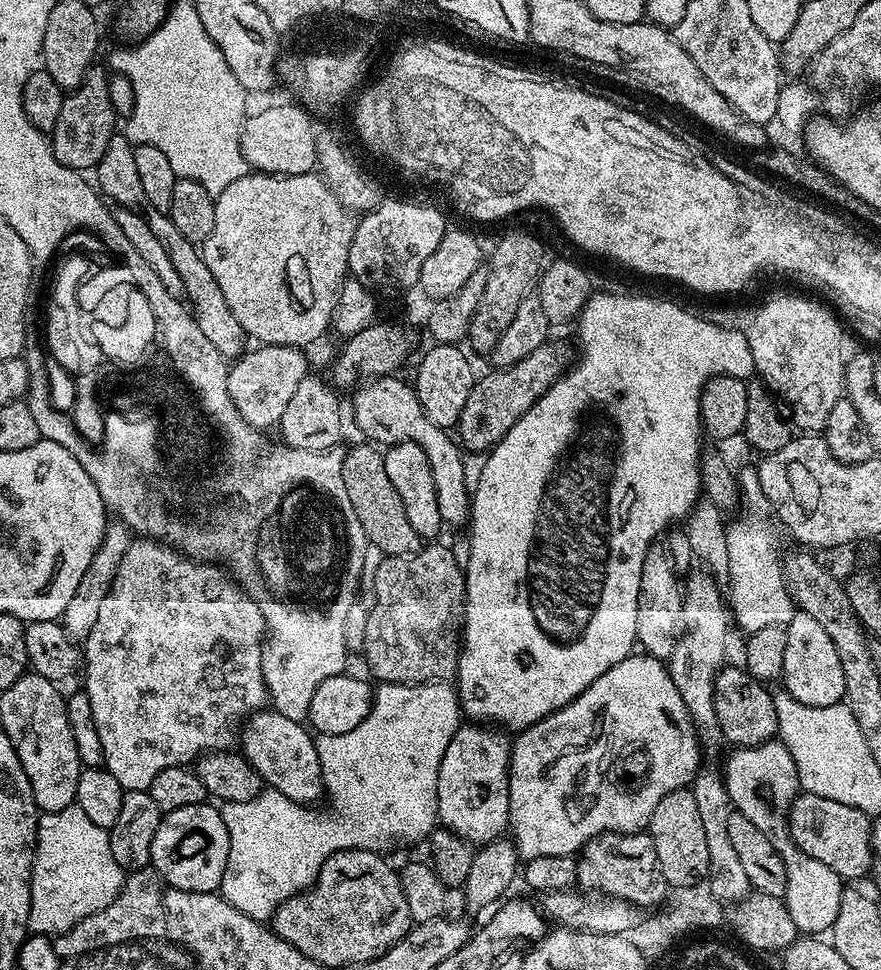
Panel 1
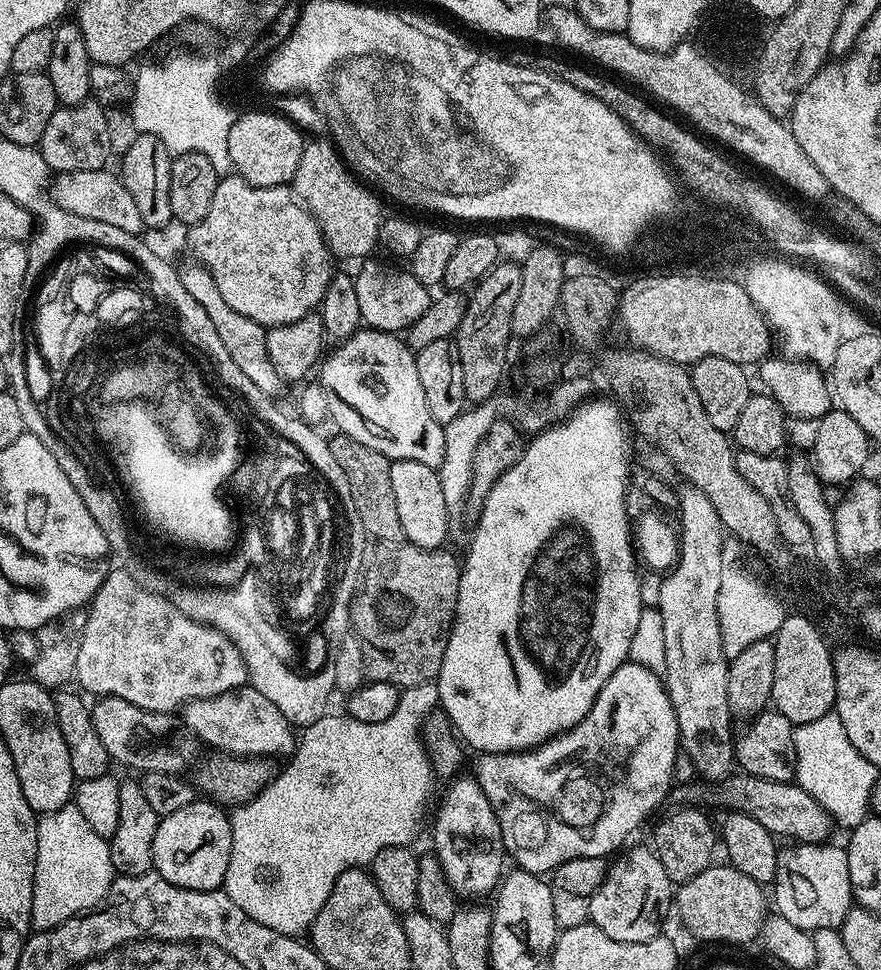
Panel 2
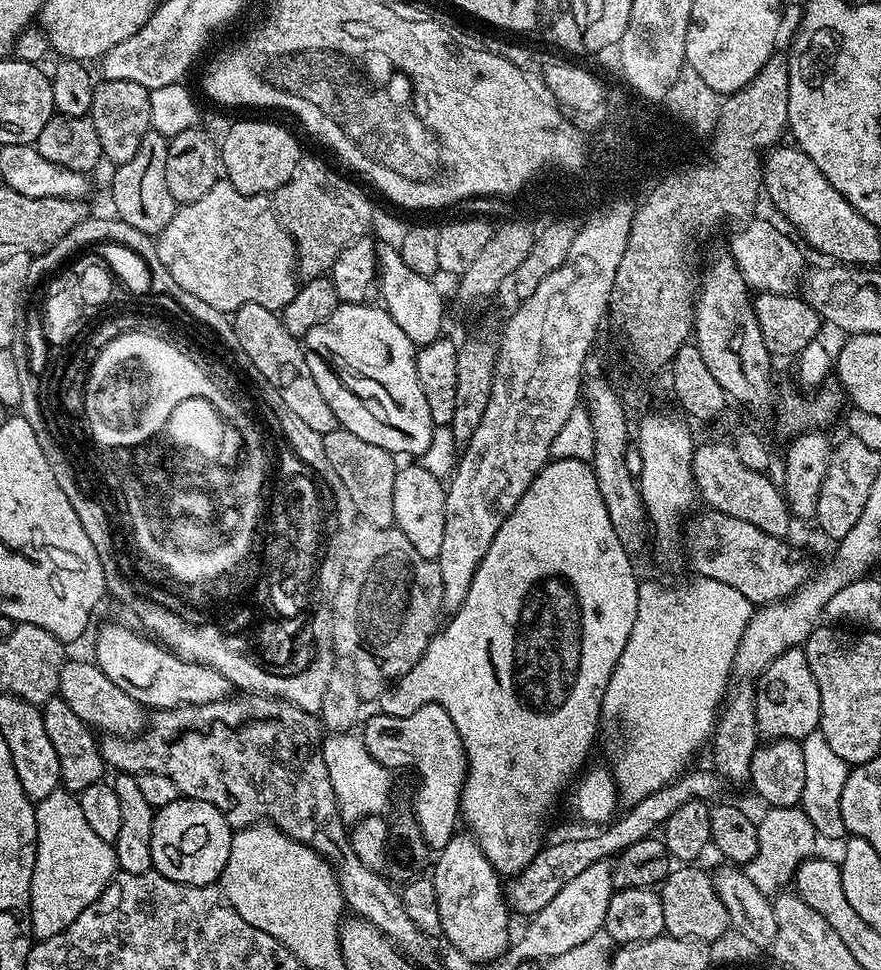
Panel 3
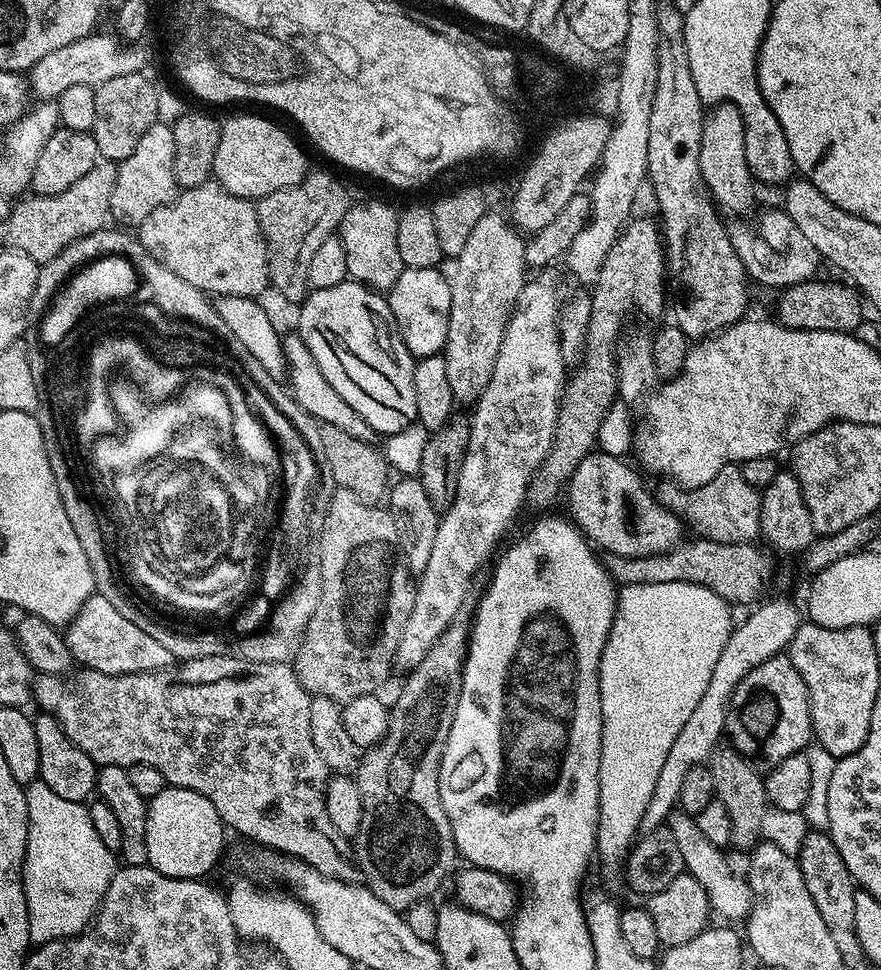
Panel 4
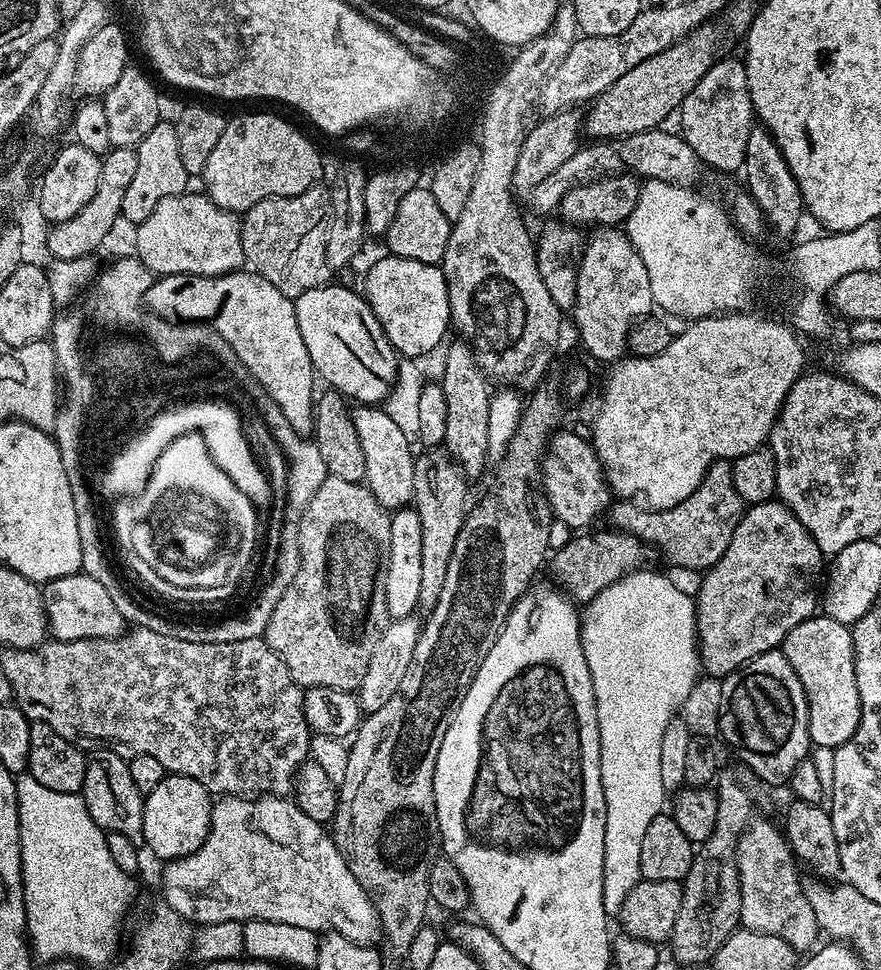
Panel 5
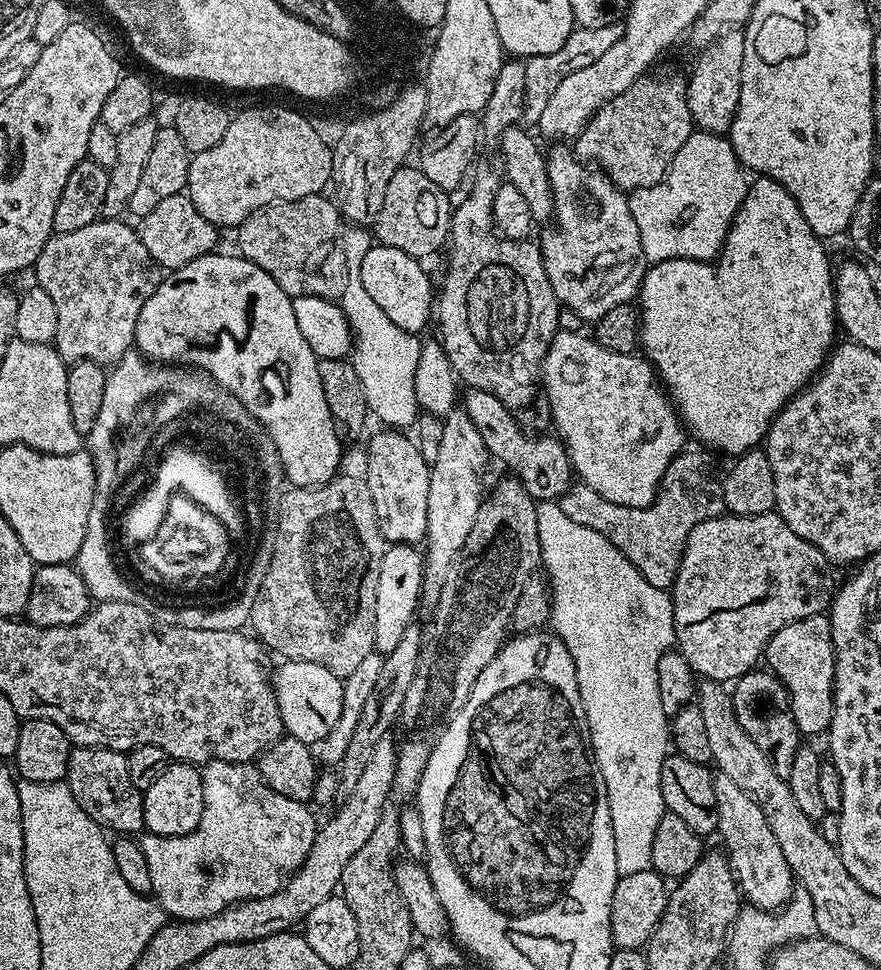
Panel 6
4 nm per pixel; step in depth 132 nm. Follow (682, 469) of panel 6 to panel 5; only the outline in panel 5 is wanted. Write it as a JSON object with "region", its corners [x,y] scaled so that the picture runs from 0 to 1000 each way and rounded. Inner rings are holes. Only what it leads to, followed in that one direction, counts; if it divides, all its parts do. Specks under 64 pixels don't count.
{"region":[[[812,474],[804,481],[799,496],[770,522],[757,524],[750,528],[741,528],[719,516],[700,514],[694,521],[694,543],[700,548],[720,552],[737,563],[742,563],[763,581],[772,586],[808,585],[820,571],[824,571],[824,563],[829,563],[829,555],[833,555],[833,546],[838,546],[838,538],[847,527],[844,514],[833,505],[833,489],[827,475]]]}

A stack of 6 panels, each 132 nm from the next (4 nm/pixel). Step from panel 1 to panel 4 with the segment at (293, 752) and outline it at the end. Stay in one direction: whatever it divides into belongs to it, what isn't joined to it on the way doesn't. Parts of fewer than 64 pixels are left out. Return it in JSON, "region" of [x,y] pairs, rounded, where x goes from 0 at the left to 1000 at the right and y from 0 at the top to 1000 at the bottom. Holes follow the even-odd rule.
{"region":[[[112,612],[98,616],[93,629],[89,629],[86,636],[75,644],[72,657],[87,686],[118,695],[137,697],[153,693],[180,693],[196,684],[193,670],[184,667],[176,658],[170,658],[170,654],[157,649],[148,637],[134,633],[134,629],[129,629],[129,625]]]}

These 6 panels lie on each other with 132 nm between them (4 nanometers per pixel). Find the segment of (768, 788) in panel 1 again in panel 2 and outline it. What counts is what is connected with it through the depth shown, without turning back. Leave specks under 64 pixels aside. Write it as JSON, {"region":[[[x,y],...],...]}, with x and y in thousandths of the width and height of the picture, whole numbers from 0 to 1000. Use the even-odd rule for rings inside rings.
{"region":[[[944,868],[933,870],[896,869],[894,875],[883,877],[881,894],[880,939],[892,951],[914,959],[927,957],[952,958],[960,942],[969,934],[965,913],[963,879],[957,873],[948,874]]]}

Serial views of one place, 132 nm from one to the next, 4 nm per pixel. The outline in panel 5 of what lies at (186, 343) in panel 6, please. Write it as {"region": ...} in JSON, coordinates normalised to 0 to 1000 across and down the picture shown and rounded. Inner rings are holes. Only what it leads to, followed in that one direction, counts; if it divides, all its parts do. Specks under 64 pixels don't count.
{"region":[[[285,278],[258,280],[251,285],[183,285],[174,288],[173,294],[168,296],[163,313],[169,322],[185,326],[187,330],[240,334],[247,344],[252,344],[252,348],[257,348],[257,353],[261,353],[261,357],[266,357],[266,365],[270,365],[279,381],[284,381],[284,386],[297,394],[302,406],[306,406],[306,410],[320,419],[320,427],[325,427],[329,439],[339,445],[353,446],[356,380],[352,365],[347,365],[347,353],[343,353],[343,344],[338,340],[336,314],[329,306],[320,303],[320,299],[306,295],[302,287]]]}

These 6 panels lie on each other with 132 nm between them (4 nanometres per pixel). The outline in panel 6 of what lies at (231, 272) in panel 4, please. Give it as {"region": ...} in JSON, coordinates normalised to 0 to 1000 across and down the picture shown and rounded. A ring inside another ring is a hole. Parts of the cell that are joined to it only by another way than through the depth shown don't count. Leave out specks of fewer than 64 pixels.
{"region":[[[211,200],[188,204],[175,212],[170,221],[158,224],[157,238],[161,254],[166,254],[166,262],[170,262],[174,270],[186,278],[211,274],[211,270],[220,270],[220,266],[234,264],[246,255],[245,232],[225,221],[220,208],[216,208]]]}

